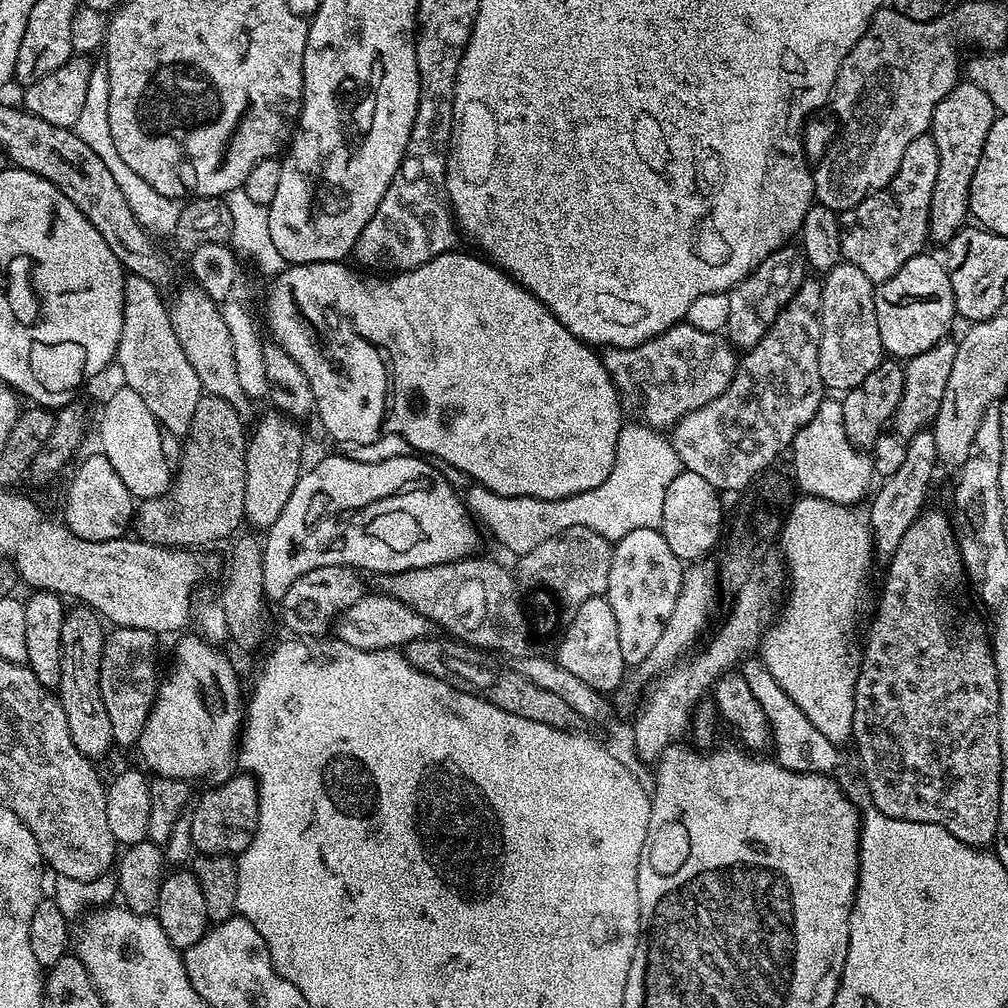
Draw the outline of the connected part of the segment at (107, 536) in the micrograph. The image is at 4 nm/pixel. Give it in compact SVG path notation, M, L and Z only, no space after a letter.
M103 454L88 456L78 464L75 465L76 473L68 484L63 523L71 532L78 534L78 538L86 538L90 542L121 539L134 520L133 495L128 492L122 478Z

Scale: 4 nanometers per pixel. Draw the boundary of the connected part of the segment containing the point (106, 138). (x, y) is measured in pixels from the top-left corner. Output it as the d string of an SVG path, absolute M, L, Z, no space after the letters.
M98 60L92 65L89 89L86 90L86 101L78 116L78 122L74 129L75 134L82 138L82 142L86 146L90 146L90 150L94 151L94 154L98 155L102 162L106 163L106 168L110 170L110 174L113 174L114 180L118 183L118 188L125 195L126 202L129 203L136 220L146 230L152 232L158 230L169 235L176 229L183 203L169 196L159 194L145 179L135 174L134 170L122 160L122 156L118 153L118 148L114 145L114 138L110 131L109 98L109 66L107 61L100 60L99 62Z

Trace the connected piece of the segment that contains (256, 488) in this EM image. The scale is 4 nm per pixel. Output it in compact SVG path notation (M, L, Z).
M275 410L269 411L269 416L264 416L256 424L256 430L252 436L247 439L246 447L244 450L244 518L250 525L253 524L256 528L261 530L267 530L274 526L274 522L278 522L278 514L282 514L282 510L286 510L286 502L290 502L290 494L294 494L294 486L298 482L300 473L302 471L302 465L300 465L300 447L304 444L304 436L300 433L300 428L295 419L289 418Z

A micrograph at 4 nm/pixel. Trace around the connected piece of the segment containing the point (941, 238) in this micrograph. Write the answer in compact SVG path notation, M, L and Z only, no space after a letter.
M970 82L957 83L934 110L930 134L938 146L938 182L934 182L934 194L930 202L928 234L940 246L954 239L969 219L970 182L974 178L974 170L978 170L982 146L997 115L994 102L990 102L986 90L978 90L978 86Z

